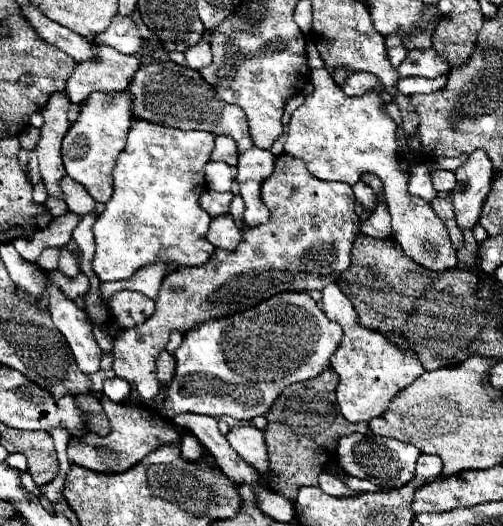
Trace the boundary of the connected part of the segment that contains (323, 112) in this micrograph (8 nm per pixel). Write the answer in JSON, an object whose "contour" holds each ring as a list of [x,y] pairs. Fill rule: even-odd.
{"contour":[[[326,68],[320,70],[312,70],[312,84],[314,84],[314,94],[310,94],[304,104],[296,110],[300,112],[298,116],[292,116],[290,124],[288,124],[288,140],[284,144],[284,152],[290,156],[296,156],[300,160],[306,162],[306,168],[320,180],[334,180],[334,182],[346,182],[350,186],[354,186],[360,176],[364,172],[374,172],[382,184],[384,184],[384,194],[386,194],[386,202],[388,202],[388,212],[392,216],[392,232],[394,232],[394,240],[400,244],[400,248],[404,250],[404,254],[408,258],[412,258],[416,264],[432,270],[432,272],[446,272],[446,270],[454,270],[458,266],[458,258],[456,258],[456,250],[448,238],[448,230],[444,226],[444,222],[436,216],[436,212],[432,210],[432,206],[418,198],[412,196],[408,192],[408,180],[410,180],[410,172],[402,168],[400,164],[400,152],[398,152],[398,142],[396,142],[396,130],[398,124],[390,118],[390,114],[386,114],[386,102],[382,100],[380,92],[370,90],[362,96],[346,96],[336,82],[332,80],[330,72]]]}

